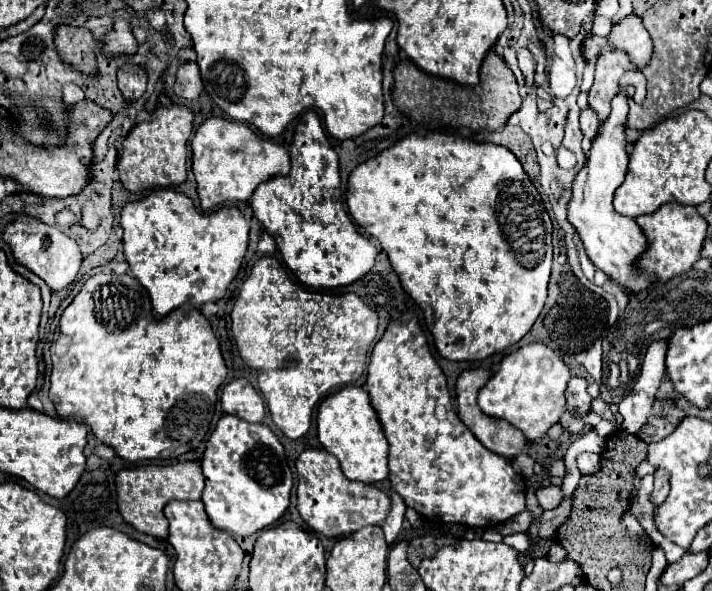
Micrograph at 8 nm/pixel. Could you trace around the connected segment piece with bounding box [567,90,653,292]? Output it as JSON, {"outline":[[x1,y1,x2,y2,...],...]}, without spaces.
{"outline":[[619,92,611,100,611,114,607,120,599,124,597,136,591,140,591,150,585,160,585,166,573,180,573,196,567,204,567,220,577,228,581,242,587,248,591,262,601,268,607,276,615,278,623,288,631,292,641,292,651,286,653,278,645,274,633,272,633,262,639,254,645,252,647,240,637,226,635,220,621,216,613,208,613,192,625,180,627,166,629,166,629,152,627,152,627,92]]}

